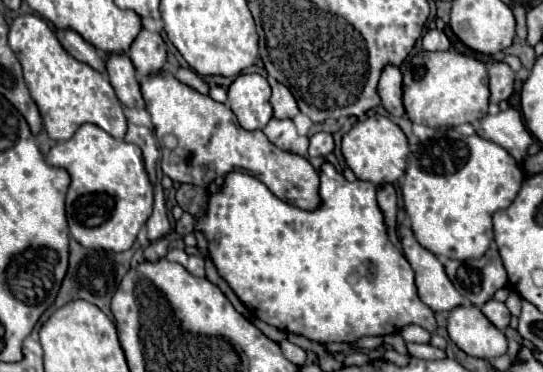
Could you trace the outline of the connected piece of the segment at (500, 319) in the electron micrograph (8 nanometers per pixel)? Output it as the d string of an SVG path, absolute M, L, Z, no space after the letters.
M491 298L491 300L487 300L487 302L481 306L481 312L483 312L483 314L489 318L489 322L495 324L499 330L505 330L505 328L509 326L511 314L509 314L509 310L507 310L507 306L505 306L503 302L497 302L495 298Z

